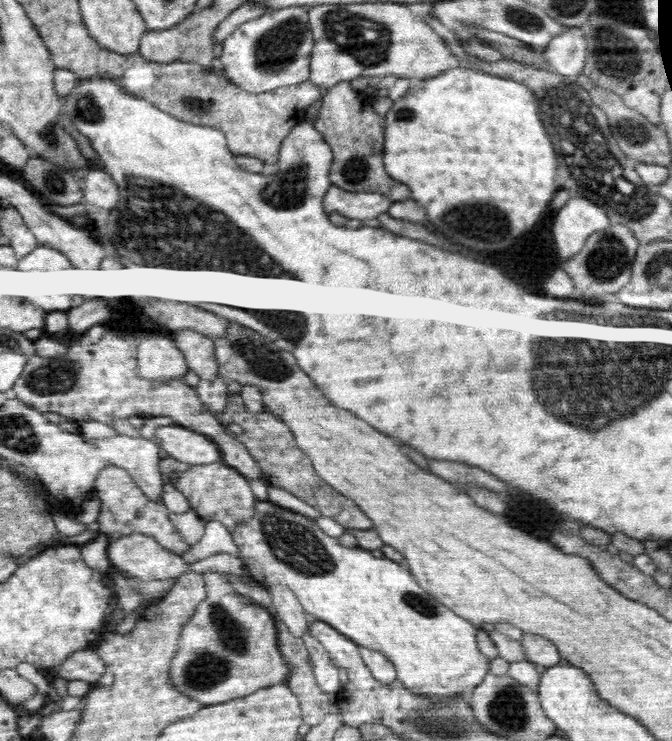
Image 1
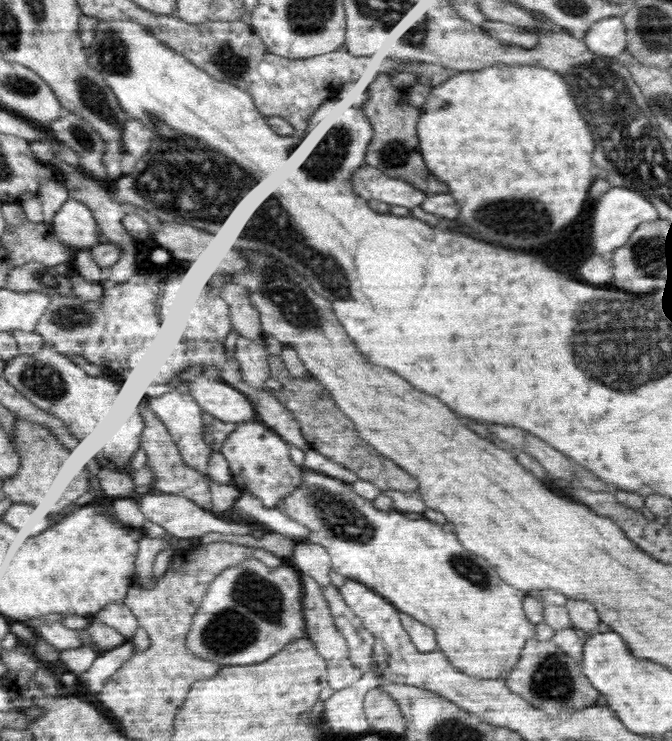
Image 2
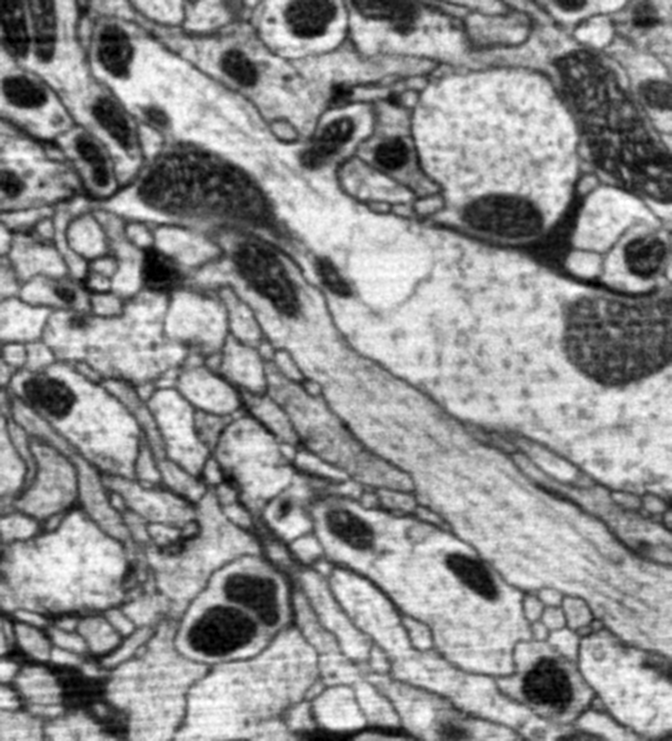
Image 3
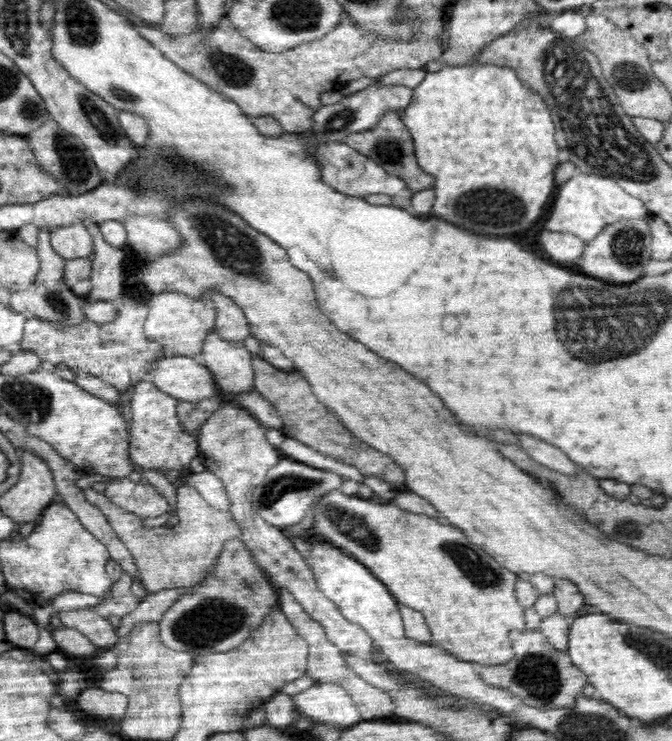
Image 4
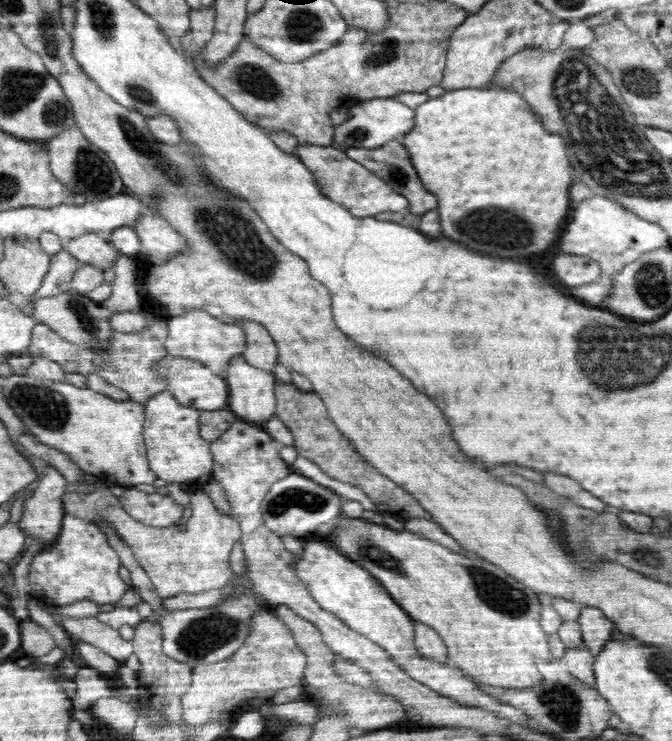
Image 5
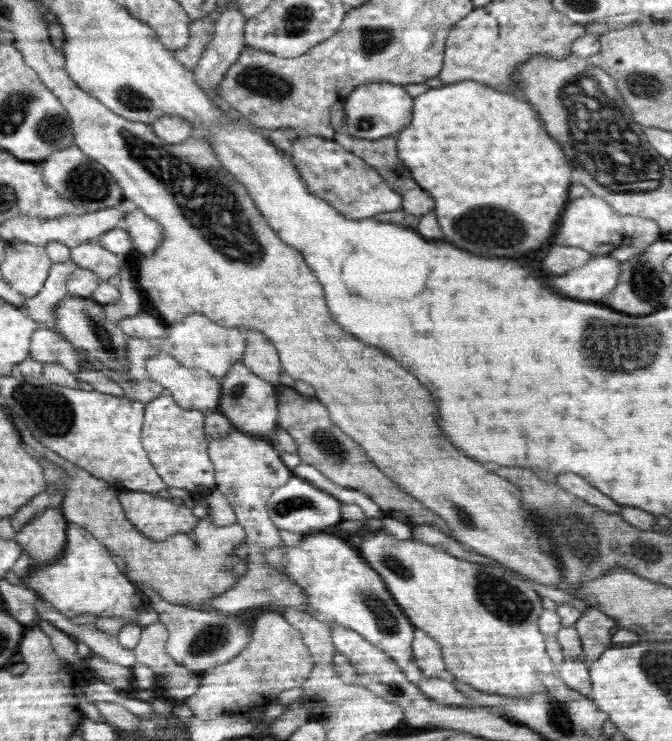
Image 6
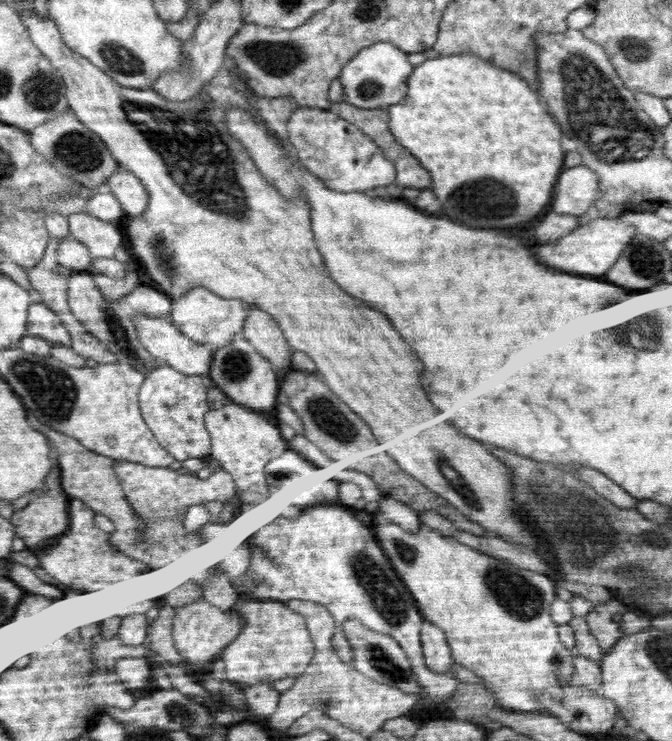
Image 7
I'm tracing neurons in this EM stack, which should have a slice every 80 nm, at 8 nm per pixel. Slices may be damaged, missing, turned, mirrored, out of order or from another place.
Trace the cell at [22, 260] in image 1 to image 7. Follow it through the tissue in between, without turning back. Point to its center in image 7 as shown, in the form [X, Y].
[103, 239]

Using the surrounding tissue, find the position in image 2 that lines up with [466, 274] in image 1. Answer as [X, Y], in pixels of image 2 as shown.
[507, 265]

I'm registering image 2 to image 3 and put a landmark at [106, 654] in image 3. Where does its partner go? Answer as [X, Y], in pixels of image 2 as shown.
[107, 655]

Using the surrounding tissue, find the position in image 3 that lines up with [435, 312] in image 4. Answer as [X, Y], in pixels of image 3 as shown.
[444, 327]

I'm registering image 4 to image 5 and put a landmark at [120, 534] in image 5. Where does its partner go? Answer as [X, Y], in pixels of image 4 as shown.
[107, 527]

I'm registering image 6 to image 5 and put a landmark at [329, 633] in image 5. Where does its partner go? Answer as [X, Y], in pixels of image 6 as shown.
[336, 634]

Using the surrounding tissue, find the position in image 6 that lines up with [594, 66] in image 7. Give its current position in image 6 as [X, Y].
[597, 99]

